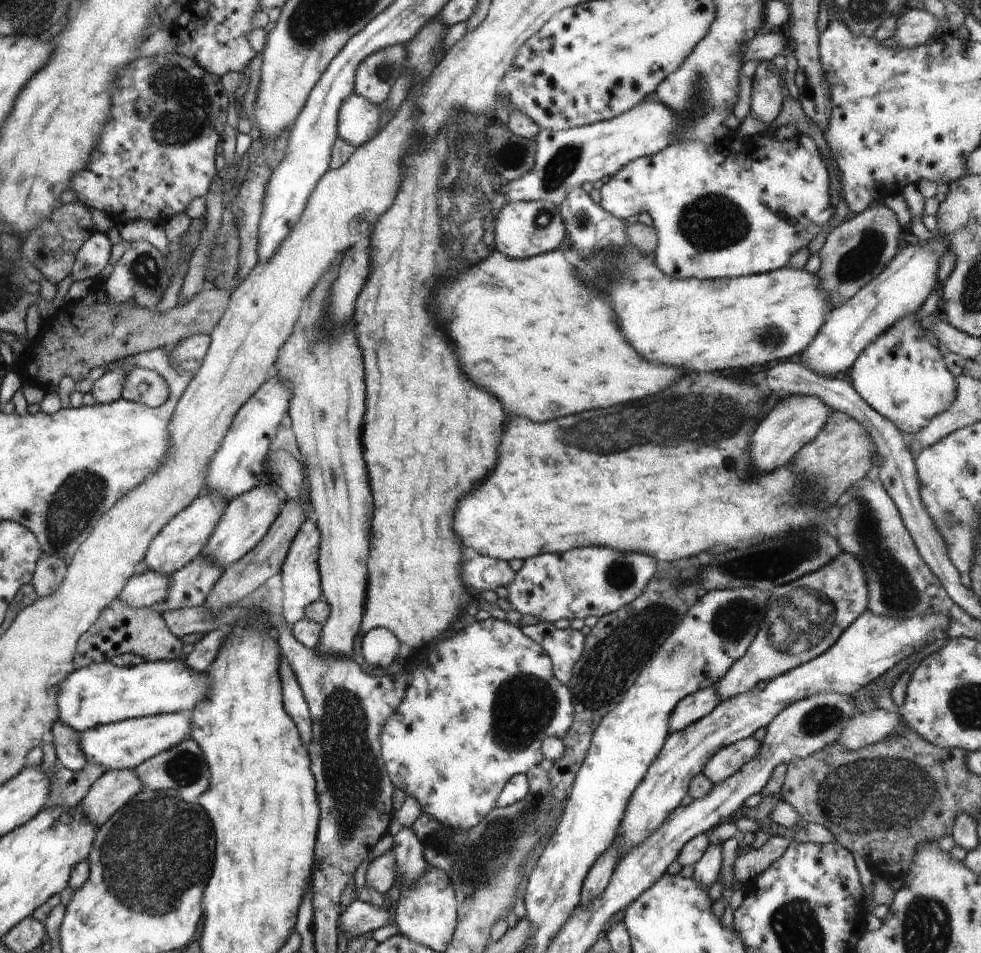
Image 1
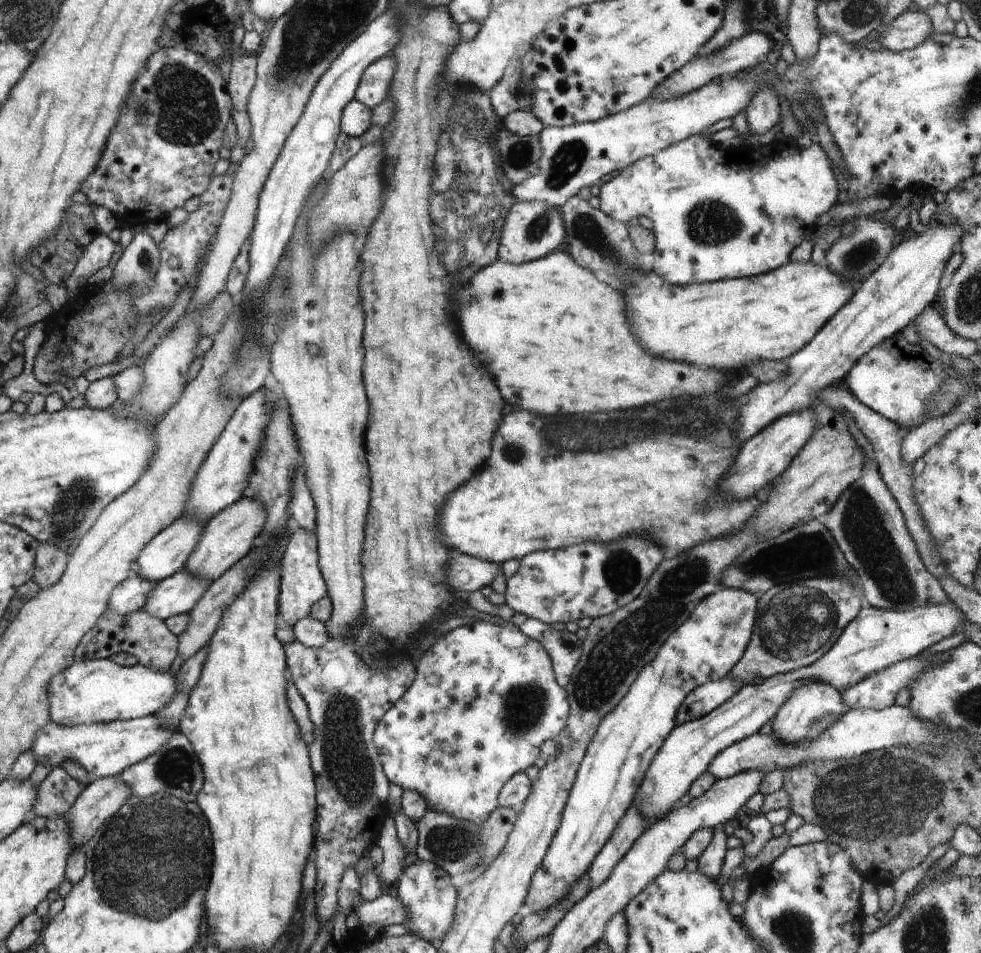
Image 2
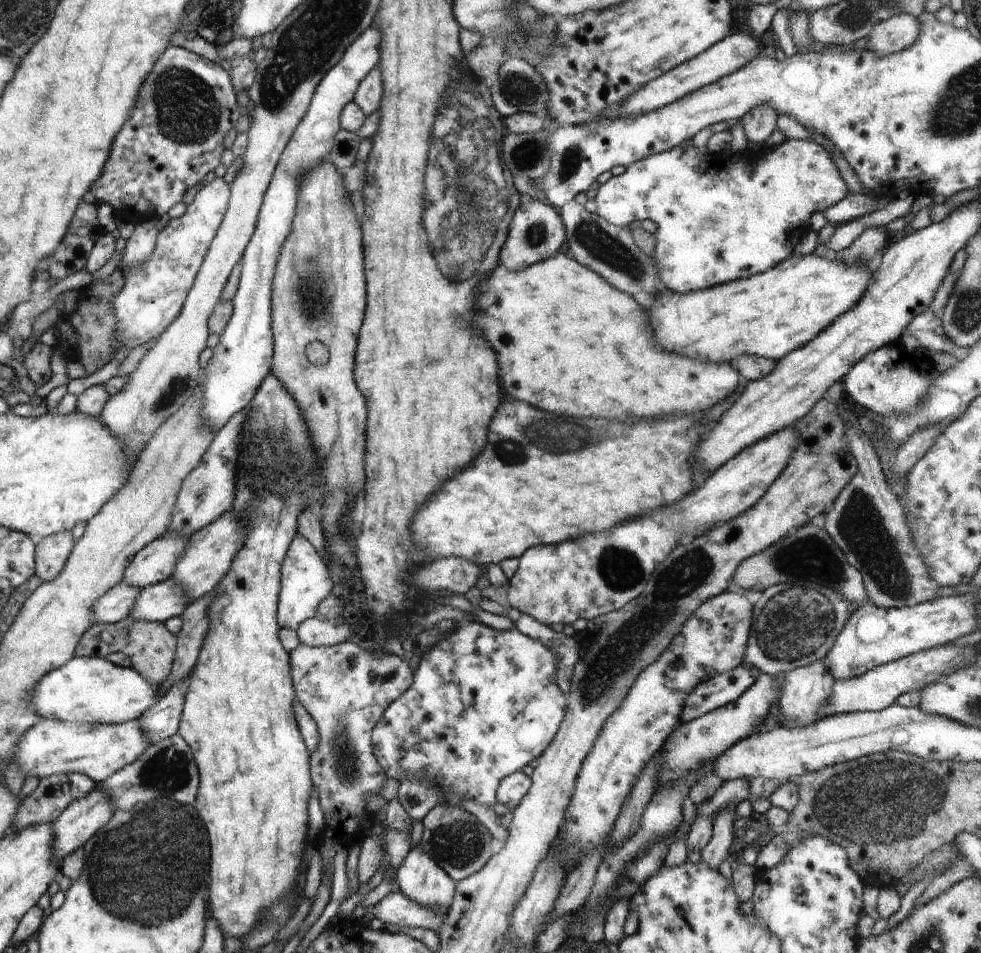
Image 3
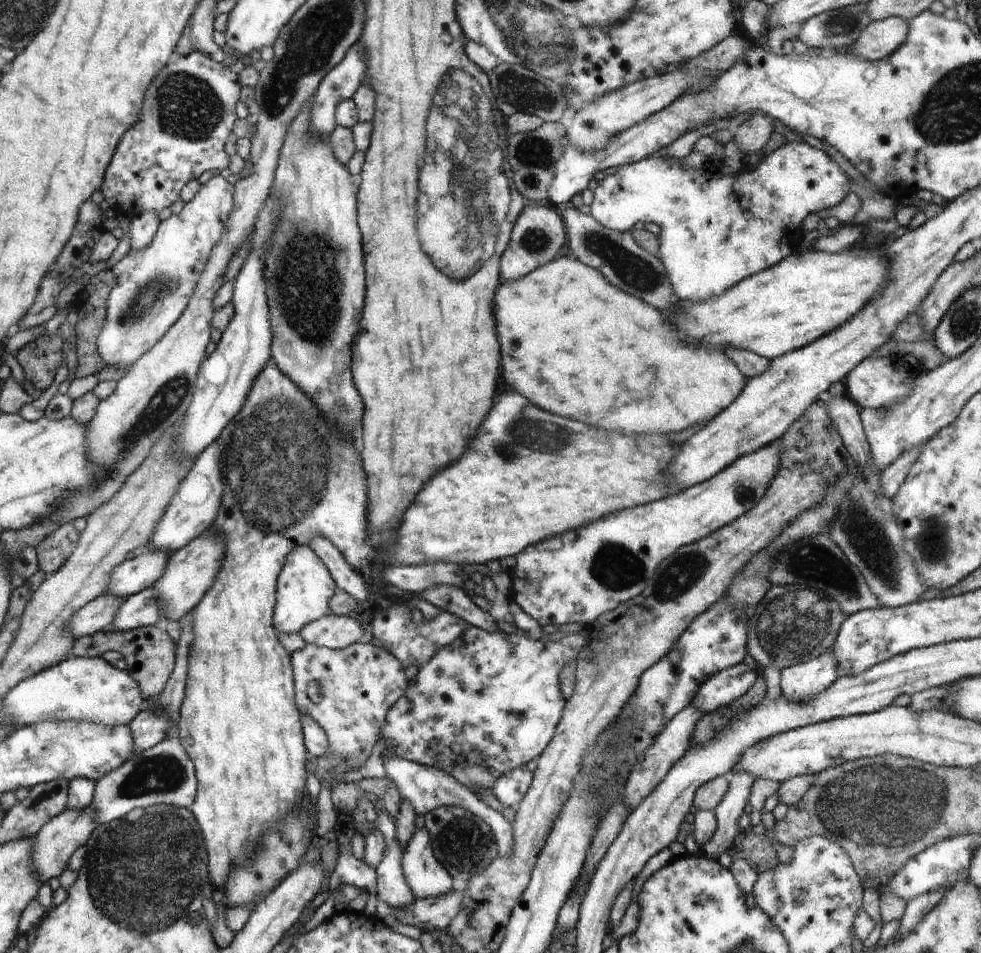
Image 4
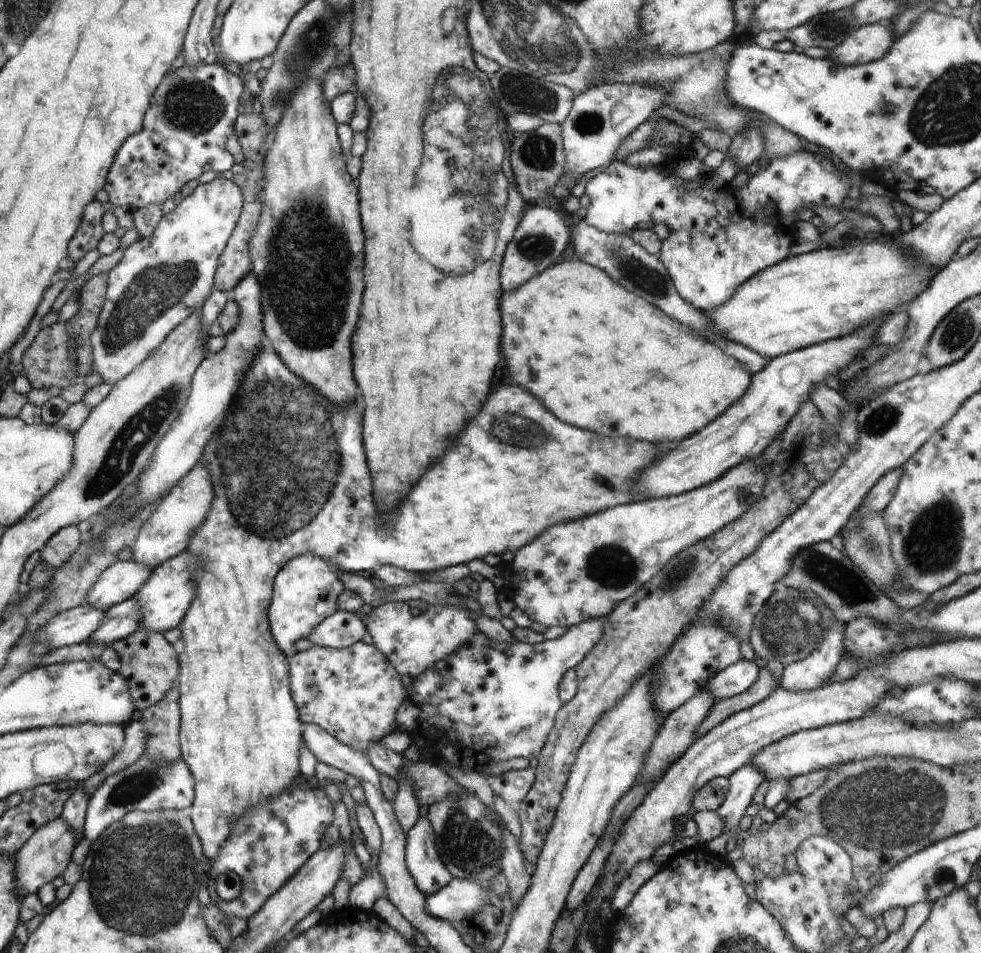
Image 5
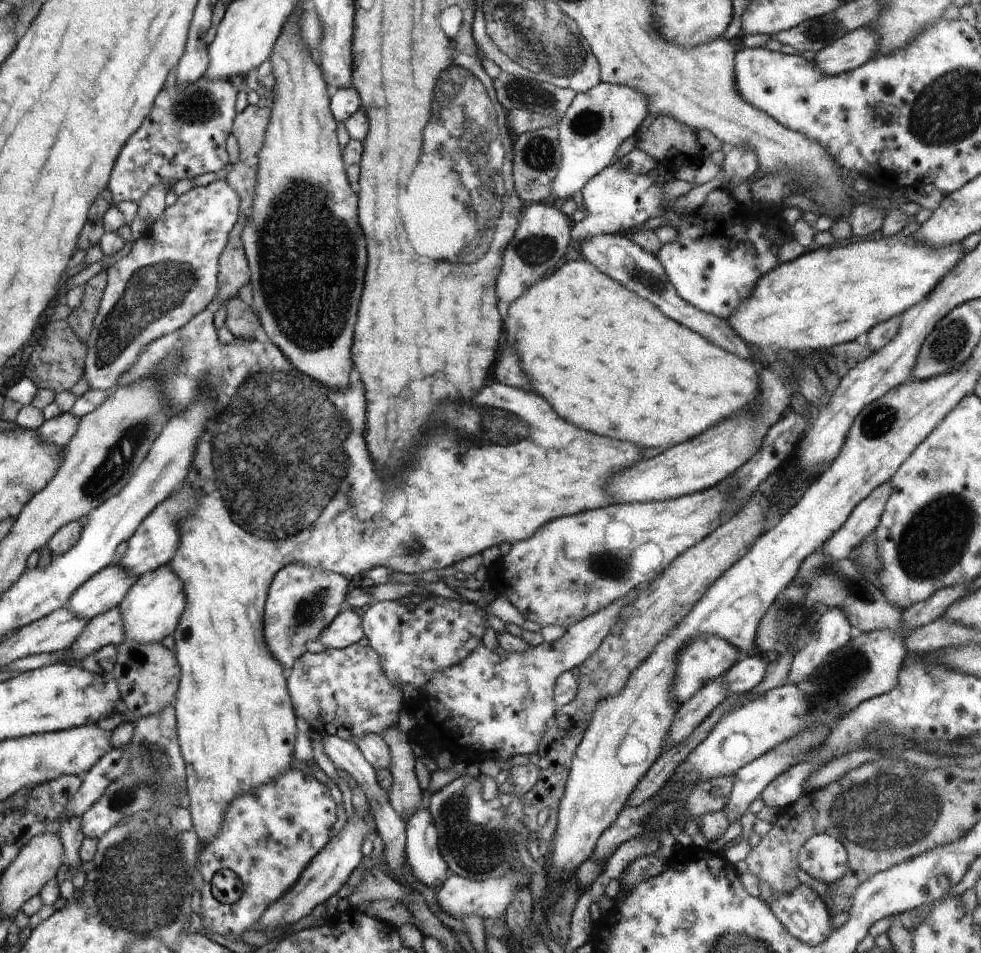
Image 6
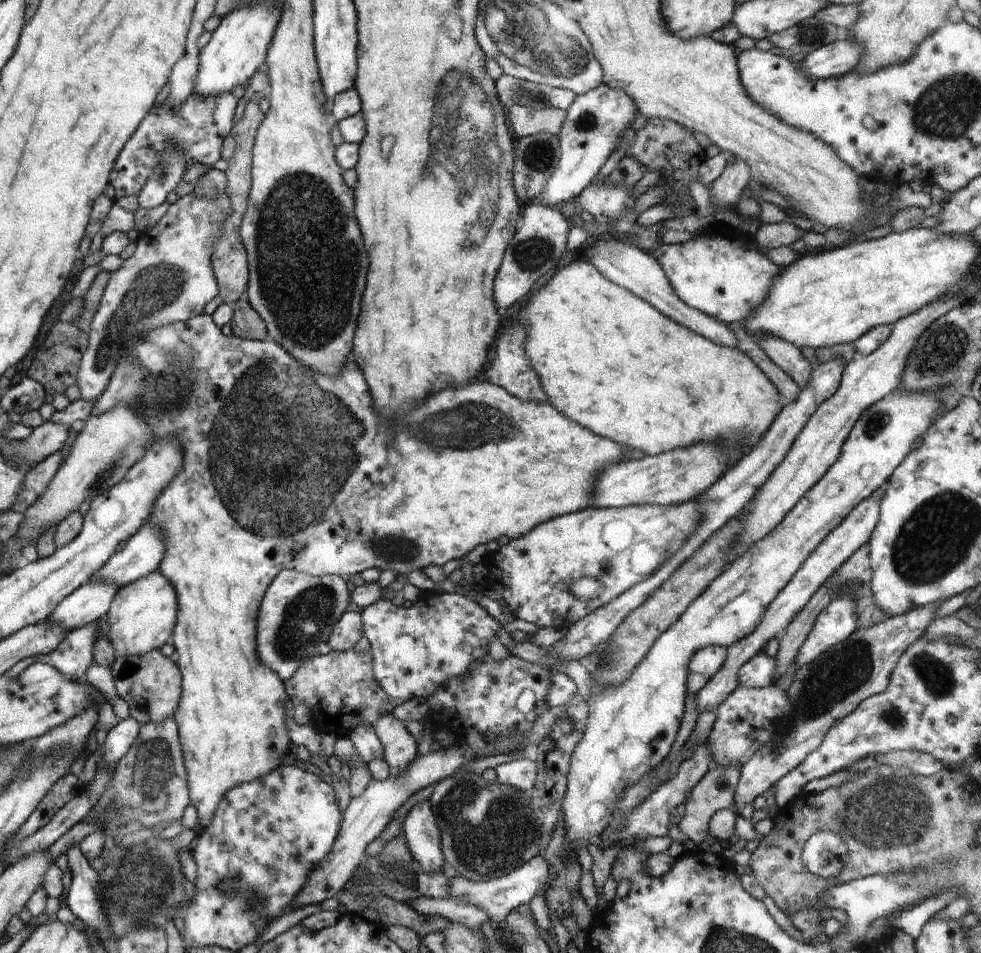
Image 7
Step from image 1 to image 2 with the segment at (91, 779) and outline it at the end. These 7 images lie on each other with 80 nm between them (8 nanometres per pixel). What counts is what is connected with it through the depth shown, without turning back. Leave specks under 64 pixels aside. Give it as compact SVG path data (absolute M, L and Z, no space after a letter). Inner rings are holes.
M54 767L38 788L38 803L29 818L64 815L85 789L85 784L72 778L64 767Z

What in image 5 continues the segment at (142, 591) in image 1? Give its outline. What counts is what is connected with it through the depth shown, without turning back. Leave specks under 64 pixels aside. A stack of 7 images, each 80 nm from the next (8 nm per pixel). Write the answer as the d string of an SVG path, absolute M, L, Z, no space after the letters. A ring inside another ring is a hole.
M91 604L71 608L45 625L37 637L50 648L56 649L86 642L102 624L106 611Z

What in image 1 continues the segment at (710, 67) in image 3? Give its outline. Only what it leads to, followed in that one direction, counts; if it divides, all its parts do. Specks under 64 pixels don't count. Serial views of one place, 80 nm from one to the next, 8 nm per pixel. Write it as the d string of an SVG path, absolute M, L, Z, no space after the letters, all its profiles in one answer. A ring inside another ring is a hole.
M780 33L756 34L742 48L742 62L755 60L757 62L772 61L775 56L783 55L790 50L790 40Z

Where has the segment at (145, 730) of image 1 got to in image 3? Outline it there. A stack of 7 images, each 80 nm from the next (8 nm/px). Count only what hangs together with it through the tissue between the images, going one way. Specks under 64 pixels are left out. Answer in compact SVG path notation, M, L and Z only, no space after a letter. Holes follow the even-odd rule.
M42 719L25 733L23 740L17 745L15 758L7 765L6 770L13 762L16 762L23 773L26 774L26 778L30 775L43 779L55 774L82 773L88 775L97 783L102 783L103 780L108 779L115 772L122 771L127 764L134 763L152 745L149 736L141 729L139 719L115 725L78 724L56 719Z

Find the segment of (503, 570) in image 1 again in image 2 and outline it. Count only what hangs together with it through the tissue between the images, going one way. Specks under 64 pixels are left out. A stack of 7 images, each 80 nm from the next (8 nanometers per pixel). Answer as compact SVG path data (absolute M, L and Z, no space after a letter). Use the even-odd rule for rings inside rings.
M458 551L448 563L448 584L456 590L472 592L490 586L494 576L503 573L501 564L493 563Z

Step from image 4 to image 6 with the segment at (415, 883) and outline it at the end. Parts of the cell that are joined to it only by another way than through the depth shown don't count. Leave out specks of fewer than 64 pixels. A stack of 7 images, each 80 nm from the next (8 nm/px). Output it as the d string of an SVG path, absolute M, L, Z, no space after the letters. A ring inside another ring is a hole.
M418 810L405 822L405 857L422 884L436 891L446 882L450 868L439 851L437 828L429 810Z

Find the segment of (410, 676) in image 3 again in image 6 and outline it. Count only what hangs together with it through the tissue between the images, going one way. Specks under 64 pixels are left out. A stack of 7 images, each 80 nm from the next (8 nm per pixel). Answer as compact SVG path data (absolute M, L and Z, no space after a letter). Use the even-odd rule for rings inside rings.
M354 643L343 649L325 648L320 653L308 651L288 672L288 692L291 692L295 711L302 720L309 722L310 728L315 732L357 743L367 734L383 735L387 730L398 727L400 711L406 706L402 690L388 680L378 653L370 645Z

